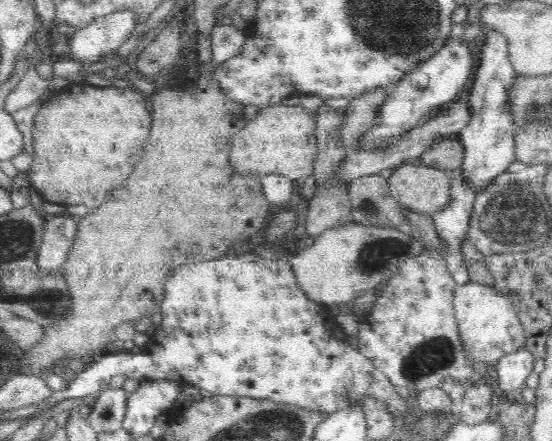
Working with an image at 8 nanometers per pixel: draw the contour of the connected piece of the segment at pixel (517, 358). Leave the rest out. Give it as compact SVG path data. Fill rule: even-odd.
M524 346L520 350L504 355L496 362L494 369L496 369L498 380L494 384L499 396L508 396L510 392L520 391L525 386L526 378L533 371L534 358L535 356Z

